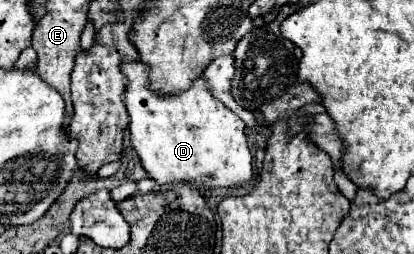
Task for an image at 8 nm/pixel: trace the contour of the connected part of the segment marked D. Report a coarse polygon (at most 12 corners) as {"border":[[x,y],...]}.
{"border":[[124,63],[130,143],[160,185],[242,187],[244,121],[200,77],[178,95]]}

